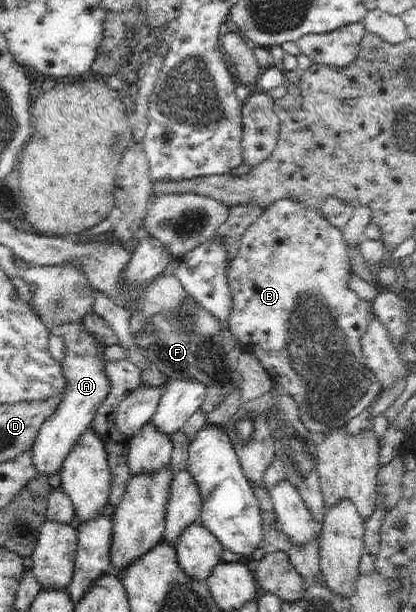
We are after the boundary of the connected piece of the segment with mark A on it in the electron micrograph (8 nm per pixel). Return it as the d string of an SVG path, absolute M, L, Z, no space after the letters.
M82 321L62 323L55 332L64 338L65 356L61 370L66 387L58 407L46 418L32 447L32 461L38 473L49 476L51 472L60 472L66 455L74 449L76 441L93 424L96 412L111 392L113 385L105 372L105 344L96 339Z

